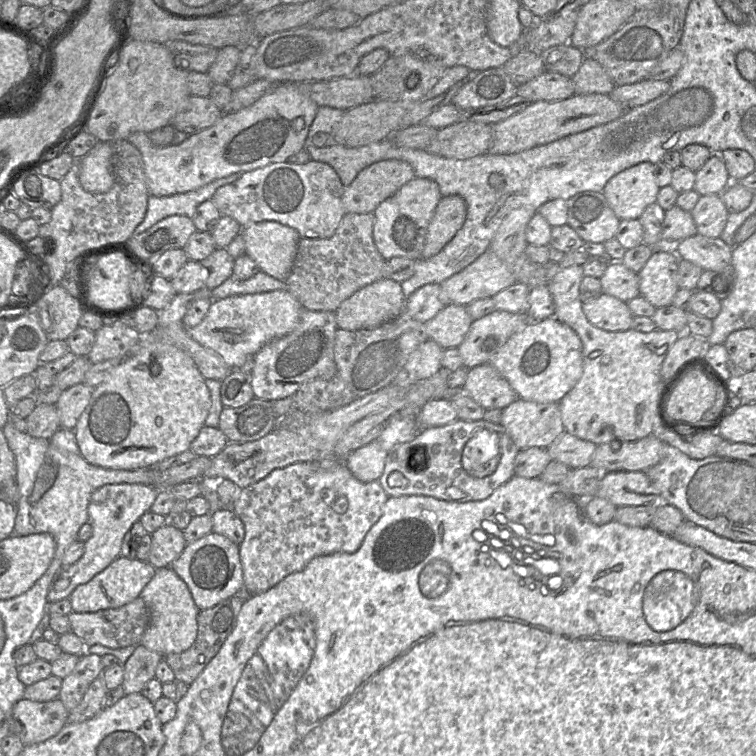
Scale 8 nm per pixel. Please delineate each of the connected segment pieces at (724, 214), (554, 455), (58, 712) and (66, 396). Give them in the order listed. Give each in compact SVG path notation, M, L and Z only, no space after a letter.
M721 194L700 196L690 213L697 227L697 233L709 238L720 237L729 215Z
M566 431L561 433L547 447L552 461L559 461L572 469L587 467L597 445L591 441L580 439Z
M23 698L12 708L10 734L17 736L24 746L43 742L55 736L66 725L69 713L60 699L35 702Z
M80 383L63 390L55 406L58 411L61 428L74 429L89 404L95 387Z

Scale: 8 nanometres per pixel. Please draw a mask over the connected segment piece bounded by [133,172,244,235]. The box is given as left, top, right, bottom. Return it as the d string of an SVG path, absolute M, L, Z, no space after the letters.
M232 173L196 190L185 193L162 197L149 195L146 215L143 221L135 228L133 235L143 233L157 222L169 216L181 215L192 218L197 207L202 202L210 200L218 188L237 181L243 173Z

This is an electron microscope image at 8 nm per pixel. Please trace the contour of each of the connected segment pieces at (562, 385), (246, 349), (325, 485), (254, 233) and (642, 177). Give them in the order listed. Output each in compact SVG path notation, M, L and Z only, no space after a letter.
M552 316L530 321L507 340L489 363L509 382L519 398L538 403L559 402L583 374L582 342L570 326Z
M288 290L234 295L213 300L202 322L187 328L187 332L201 346L218 355L229 368L241 370L264 345L292 331L302 309Z
M317 463L292 464L285 468L276 469L259 482L239 490L234 501L232 502L231 509L241 519L245 529L244 540L239 545L239 555L244 580L243 590L245 590L249 595L262 593L275 586L291 573L301 571L312 559L318 556L331 555L336 553L356 553L360 549L369 530L381 517L383 507L386 504L388 498L388 495L381 487L379 481L362 483L351 474L351 472L345 467L343 463L340 463L332 469L324 469Z
M262 221L244 226L240 234L245 242L245 253L254 260L260 271L280 281L286 281L292 271L301 239L298 231L276 221Z
M641 162L613 176L602 193L615 215L625 220L639 219L646 207L656 203L659 190L654 164Z

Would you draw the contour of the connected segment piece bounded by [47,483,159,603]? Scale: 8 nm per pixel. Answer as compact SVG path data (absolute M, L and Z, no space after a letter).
M120 483L106 484L92 494L88 505L88 523L93 528L93 534L84 543L83 556L76 563L63 568L54 578L47 595L48 603L69 598L79 585L89 582L121 556L121 546L125 534L144 513L151 509L158 491L158 488L145 484Z

